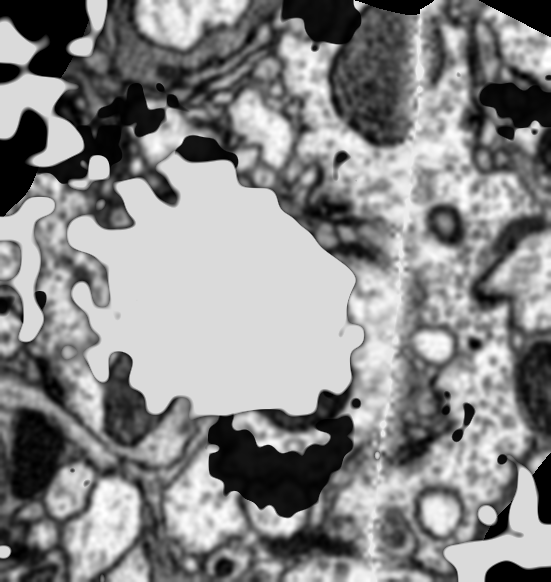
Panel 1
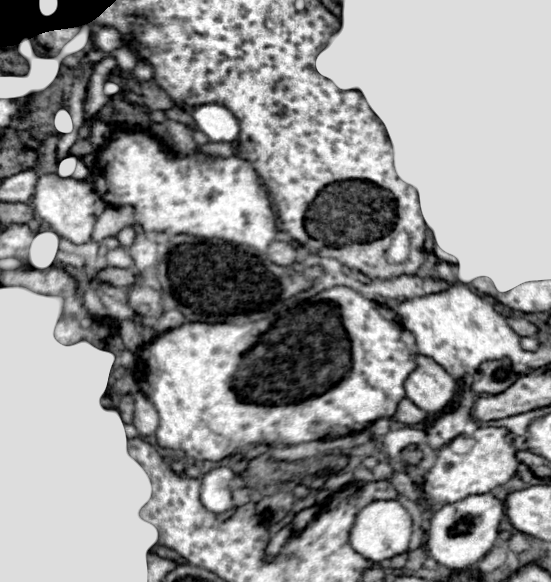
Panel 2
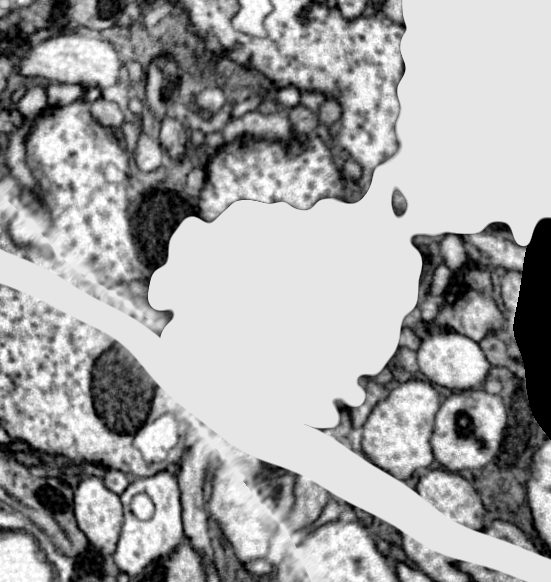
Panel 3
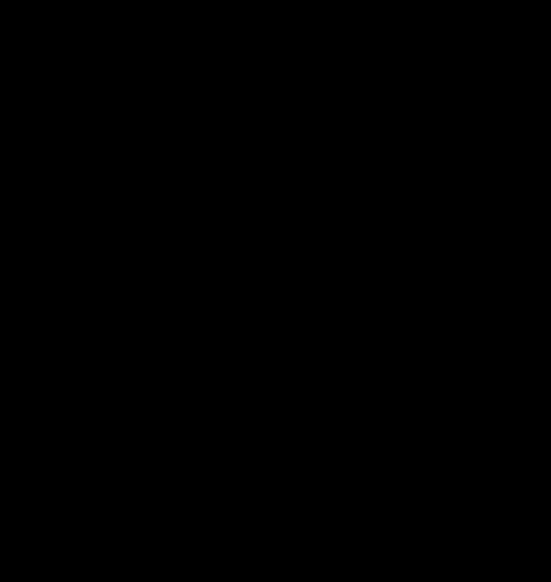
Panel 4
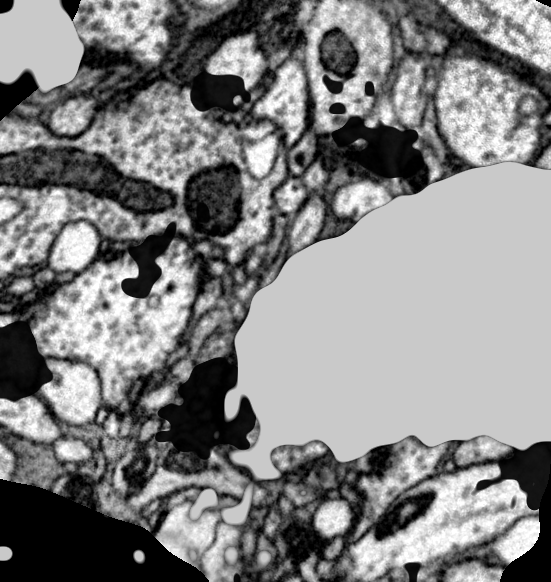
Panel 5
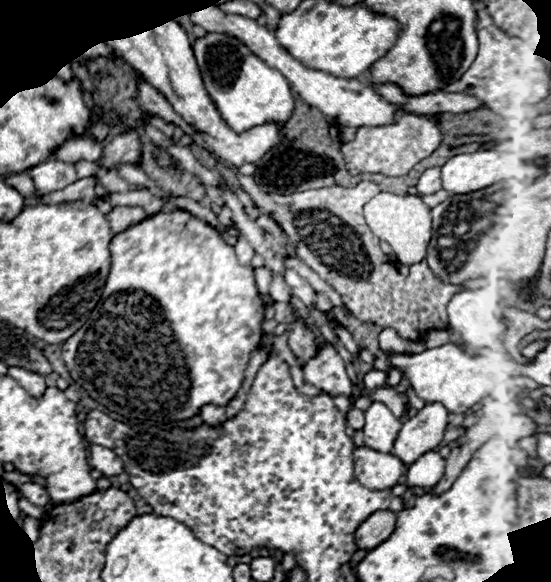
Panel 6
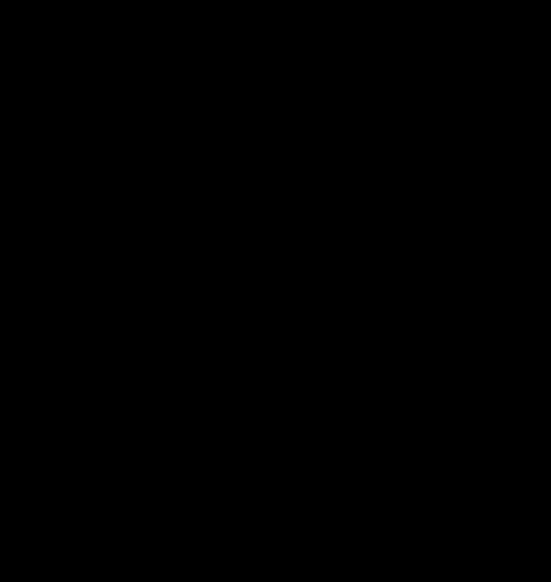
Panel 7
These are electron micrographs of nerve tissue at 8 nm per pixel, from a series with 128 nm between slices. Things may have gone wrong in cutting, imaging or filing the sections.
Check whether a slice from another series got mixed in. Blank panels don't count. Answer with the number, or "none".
6

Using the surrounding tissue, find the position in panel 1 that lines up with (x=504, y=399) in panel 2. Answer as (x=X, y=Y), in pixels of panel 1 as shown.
(x=257, y=577)

